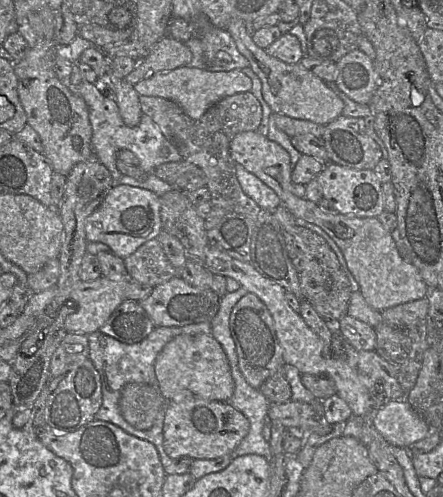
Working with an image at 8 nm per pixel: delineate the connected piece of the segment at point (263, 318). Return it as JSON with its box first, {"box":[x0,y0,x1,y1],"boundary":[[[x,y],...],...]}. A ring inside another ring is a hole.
{"box":[229,292,285,389],"boundary":[[[248,292],[233,307],[229,327],[233,338],[239,368],[245,380],[256,389],[285,366],[283,350],[276,336],[273,318],[262,300]]]}

